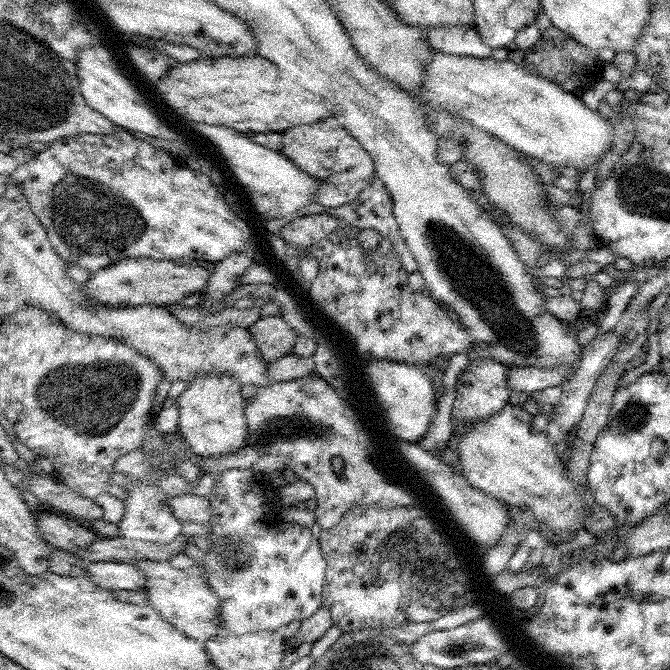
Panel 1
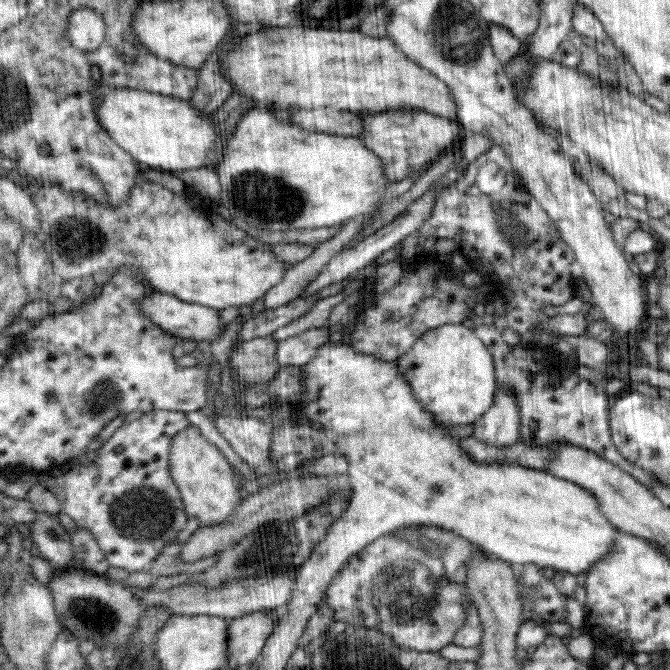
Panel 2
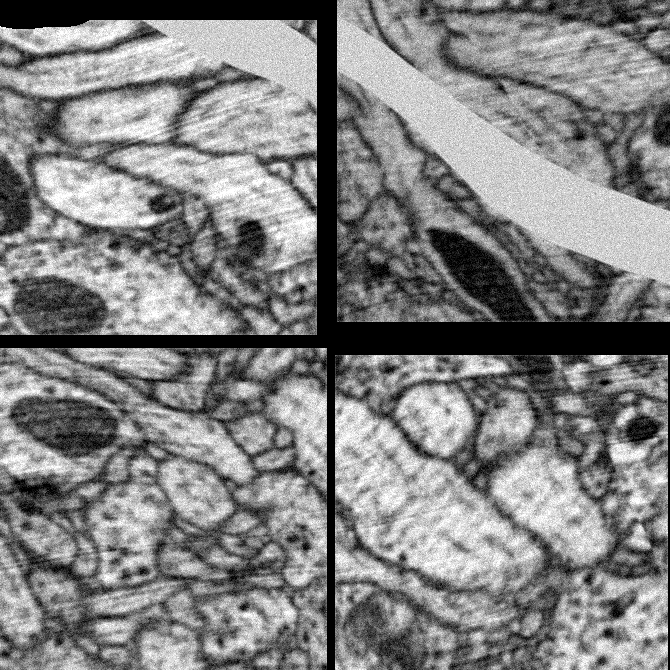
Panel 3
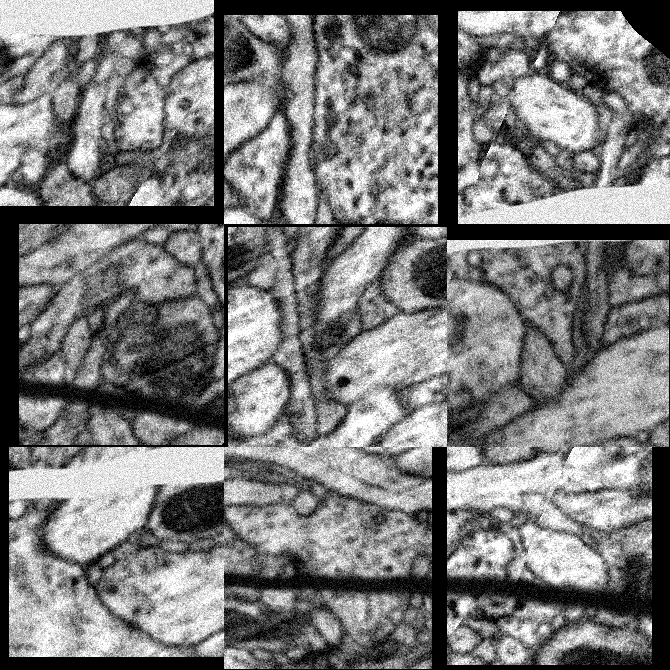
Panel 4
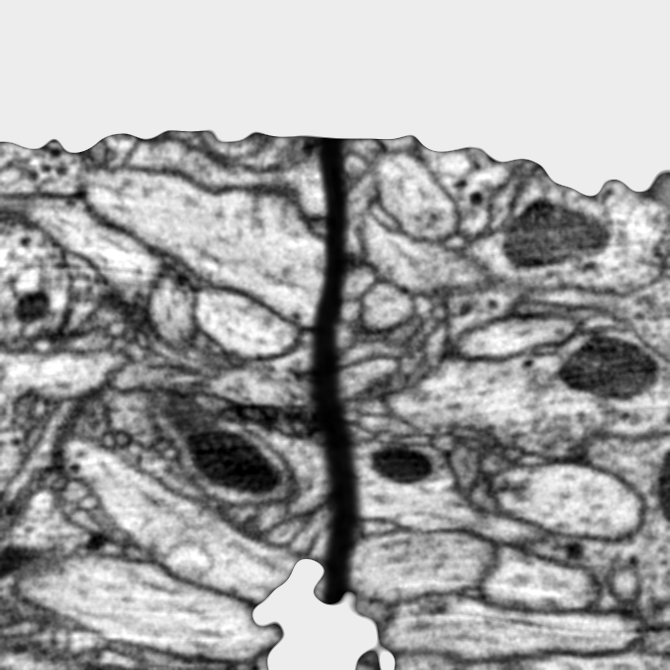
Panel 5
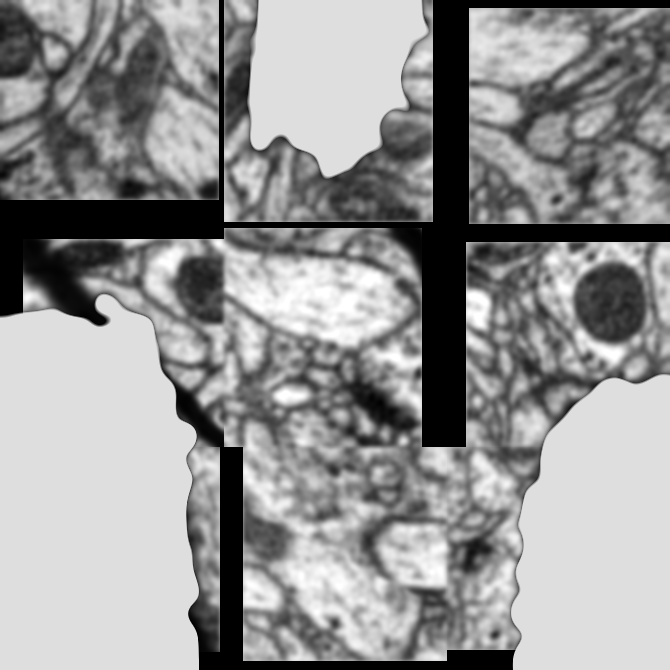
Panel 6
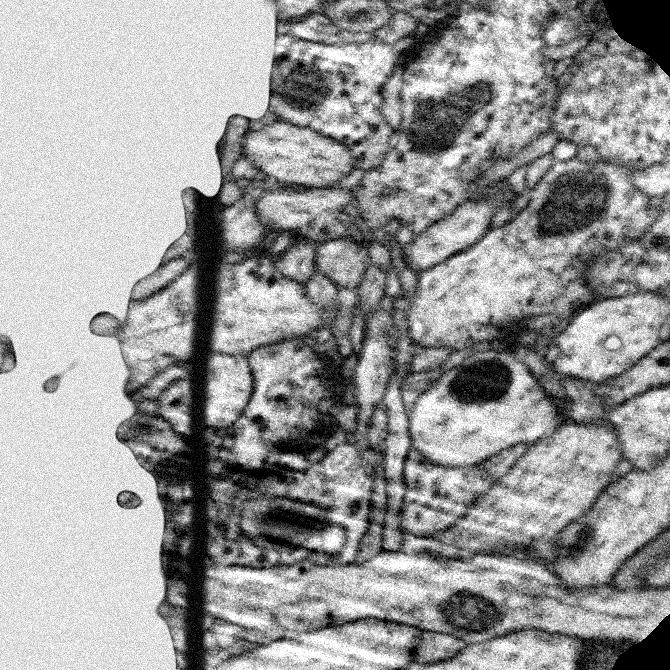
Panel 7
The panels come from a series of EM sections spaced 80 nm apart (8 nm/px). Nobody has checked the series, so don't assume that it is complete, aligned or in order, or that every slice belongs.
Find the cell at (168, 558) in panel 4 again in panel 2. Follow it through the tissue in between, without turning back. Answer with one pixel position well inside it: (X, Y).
(179, 252)

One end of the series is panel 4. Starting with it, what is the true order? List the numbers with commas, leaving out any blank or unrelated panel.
4, 6, 2, 7, 5, 3, 1

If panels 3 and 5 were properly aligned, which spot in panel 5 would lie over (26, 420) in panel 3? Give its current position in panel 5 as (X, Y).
(594, 225)

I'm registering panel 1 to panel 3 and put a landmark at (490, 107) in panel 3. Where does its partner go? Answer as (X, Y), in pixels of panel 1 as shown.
(464, 138)

